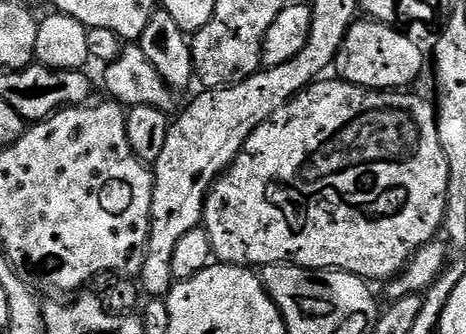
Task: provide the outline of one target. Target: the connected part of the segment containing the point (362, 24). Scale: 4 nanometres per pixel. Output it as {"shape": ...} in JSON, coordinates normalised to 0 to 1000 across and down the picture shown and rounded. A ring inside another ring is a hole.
{"shape":[[[792,51],[770,54],[747,87],[738,135],[730,135],[730,159],[721,180],[723,222],[745,249],[760,249],[768,260],[792,260],[807,272],[878,263],[871,257],[906,213],[906,153],[876,108],[861,105],[854,93],[861,90],[835,69],[809,69]]]}

